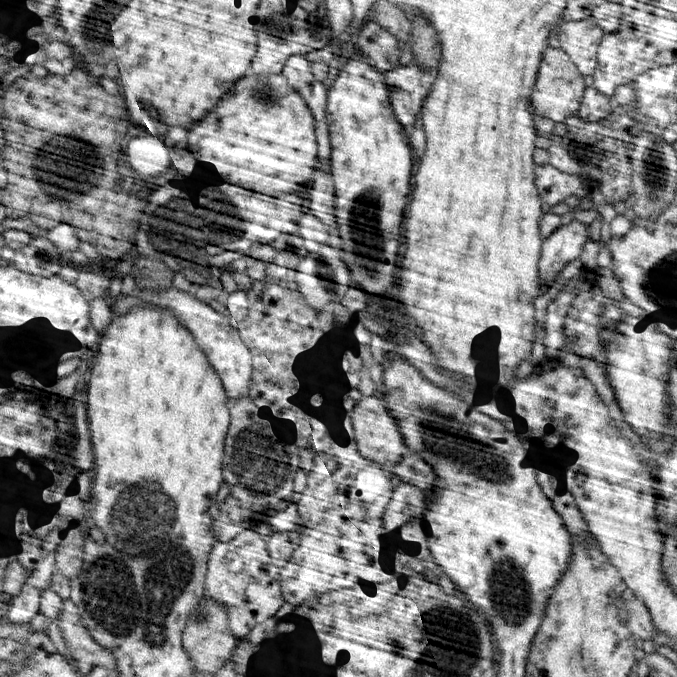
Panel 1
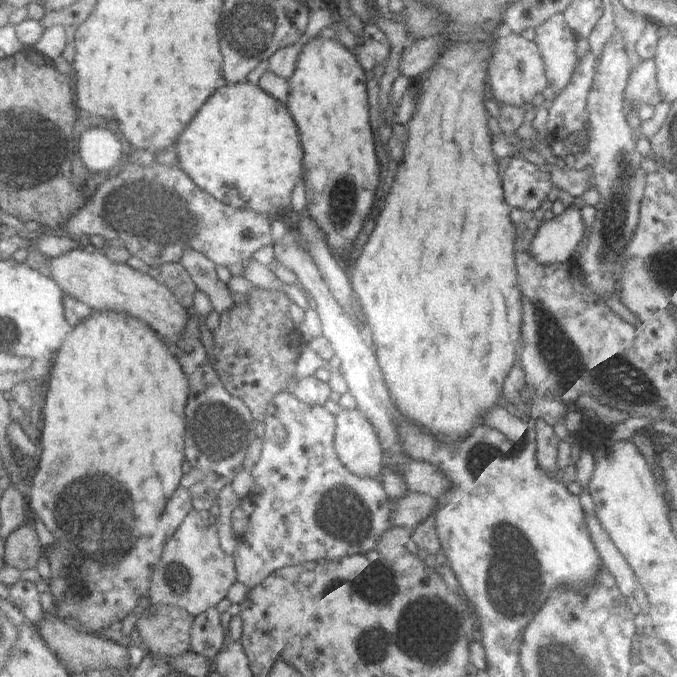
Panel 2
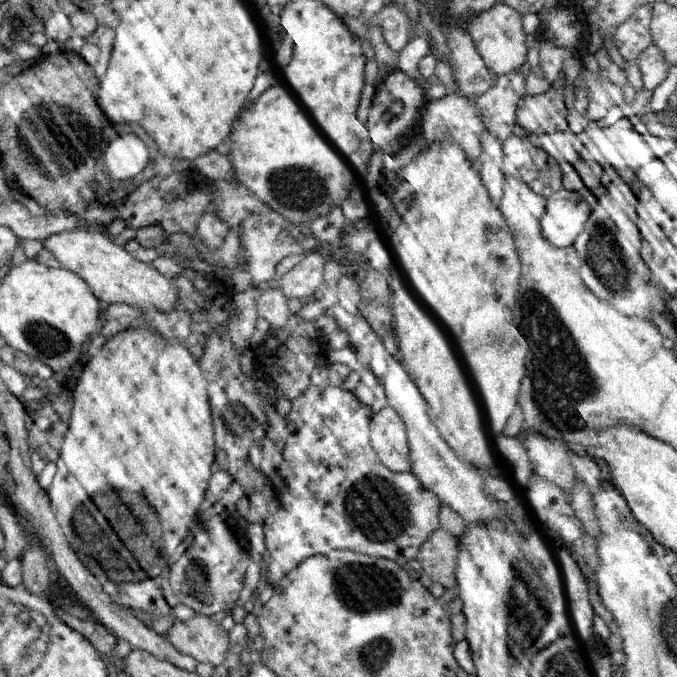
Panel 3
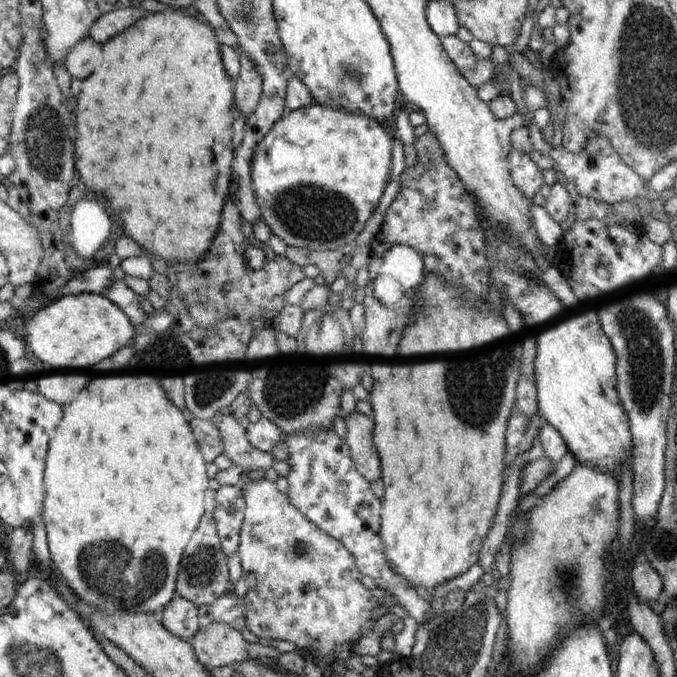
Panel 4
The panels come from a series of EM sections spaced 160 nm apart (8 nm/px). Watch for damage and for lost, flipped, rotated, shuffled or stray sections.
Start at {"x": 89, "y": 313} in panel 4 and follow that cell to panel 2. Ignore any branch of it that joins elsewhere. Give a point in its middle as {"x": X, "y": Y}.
{"x": 5, "y": 306}

